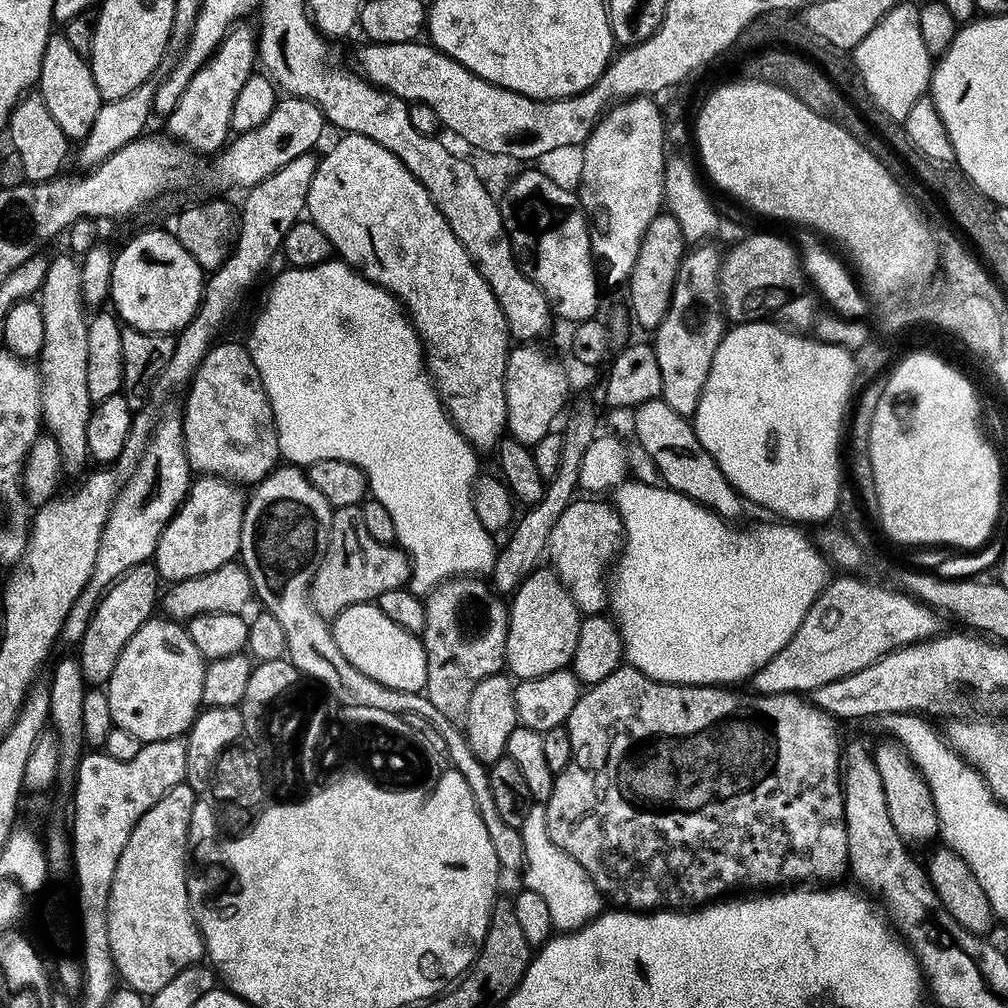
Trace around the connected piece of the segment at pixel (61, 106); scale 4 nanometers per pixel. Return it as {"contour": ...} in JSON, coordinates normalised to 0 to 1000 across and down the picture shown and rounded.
{"contour":[[[62,34],[49,36],[46,50],[42,54],[38,90],[41,97],[50,105],[54,121],[67,135],[68,140],[79,141],[86,134],[94,119],[95,111],[101,104],[101,96],[91,76],[91,64]]]}

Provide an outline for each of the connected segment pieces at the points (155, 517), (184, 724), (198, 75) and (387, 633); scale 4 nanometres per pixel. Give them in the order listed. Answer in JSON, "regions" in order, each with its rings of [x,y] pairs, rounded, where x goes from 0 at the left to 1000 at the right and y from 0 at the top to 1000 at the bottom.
{"regions":[[[[178,400],[171,401],[160,411],[159,417],[157,413],[154,418],[151,434],[147,437],[133,470],[115,491],[115,497],[107,508],[103,525],[99,527],[99,541],[93,554],[91,572],[73,597],[69,609],[65,609],[65,617],[60,626],[60,635],[63,638],[78,640],[81,629],[85,629],[85,621],[89,617],[91,607],[104,585],[133,562],[150,557],[154,553],[157,534],[161,534],[161,526],[165,526],[169,514],[187,493],[191,475],[192,469],[183,445],[181,405]]],[[[166,613],[147,615],[141,625],[137,625],[137,629],[125,637],[125,645],[121,645],[117,661],[113,661],[113,669],[105,680],[112,719],[133,728],[133,732],[141,736],[178,731],[194,713],[199,701],[203,658],[202,650],[187,632],[186,622],[182,618]]],[[[242,22],[227,28],[221,40],[215,45],[214,51],[188,77],[185,89],[177,97],[177,105],[173,105],[173,109],[166,112],[167,127],[172,131],[168,132],[180,144],[188,143],[183,145],[191,152],[217,152],[227,142],[230,109],[238,91],[243,90],[245,83],[242,82],[250,71],[250,63],[252,67],[255,60],[254,32],[246,29]]],[[[371,597],[347,601],[339,609],[331,612],[327,619],[329,632],[333,635],[335,645],[359,669],[400,687],[422,686],[421,678],[425,672],[421,636],[414,628],[399,625],[399,621],[387,617],[383,609]]]]}

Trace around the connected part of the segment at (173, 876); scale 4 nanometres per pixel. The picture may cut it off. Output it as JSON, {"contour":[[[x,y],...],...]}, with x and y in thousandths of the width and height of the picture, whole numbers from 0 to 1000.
{"contour":[[[186,776],[173,780],[161,791],[133,819],[125,839],[121,843],[121,851],[117,851],[117,859],[113,863],[113,875],[107,888],[107,930],[109,942],[115,955],[118,971],[126,979],[138,984],[140,988],[149,990],[177,962],[185,962],[190,956],[199,955],[203,947],[202,931],[198,927],[195,910],[190,907],[190,897],[187,894],[187,871],[188,868],[188,842],[187,824],[190,814],[190,805],[196,793],[195,783]]]}

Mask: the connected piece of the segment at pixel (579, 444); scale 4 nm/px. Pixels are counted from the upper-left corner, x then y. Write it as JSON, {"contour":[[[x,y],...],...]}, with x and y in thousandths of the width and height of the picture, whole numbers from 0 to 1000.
{"contour":[[[583,393],[575,394],[569,401],[565,413],[562,419],[562,425],[558,427],[559,435],[558,455],[554,466],[545,475],[540,485],[539,494],[535,499],[527,501],[523,508],[507,525],[507,532],[499,544],[493,549],[491,562],[486,568],[489,584],[496,589],[507,589],[515,583],[517,577],[531,566],[536,552],[543,547],[544,534],[555,512],[570,493],[569,486],[575,474],[575,466],[581,454],[581,450],[592,436],[593,407],[590,399]]]}

